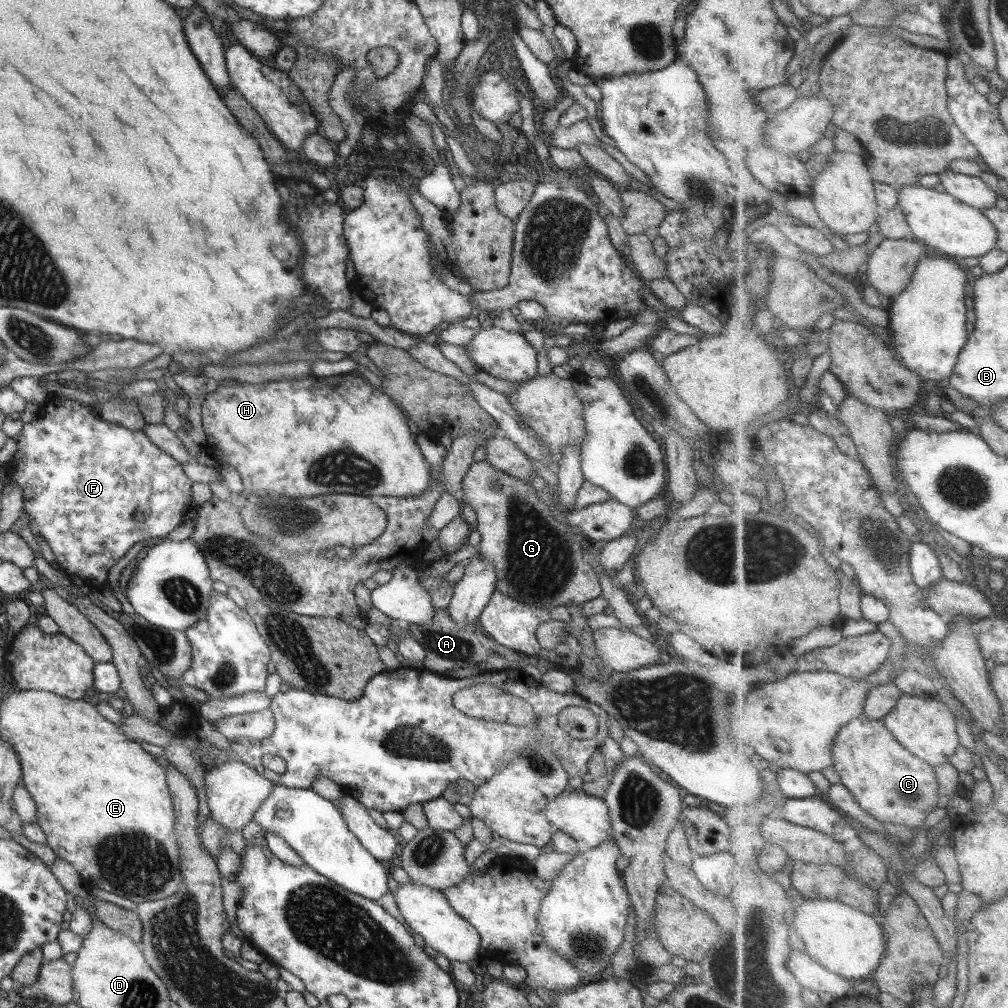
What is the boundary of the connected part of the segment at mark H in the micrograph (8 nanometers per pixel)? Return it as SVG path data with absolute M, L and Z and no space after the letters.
M344 373L334 376L318 377L314 374L305 375L302 378L288 380L267 381L262 383L248 383L236 380L225 380L214 391L205 396L201 406L202 427L206 434L204 450L214 456L217 464L230 464L240 474L243 484L250 492L262 494L276 493L290 498L313 497L323 494L340 493L356 494L358 496L372 497L383 501L388 496L416 496L424 494L428 490L430 481L433 480L431 468L426 464L426 457L422 449L418 447L414 435L408 427L408 415L388 395L372 386L369 381L359 373Z

